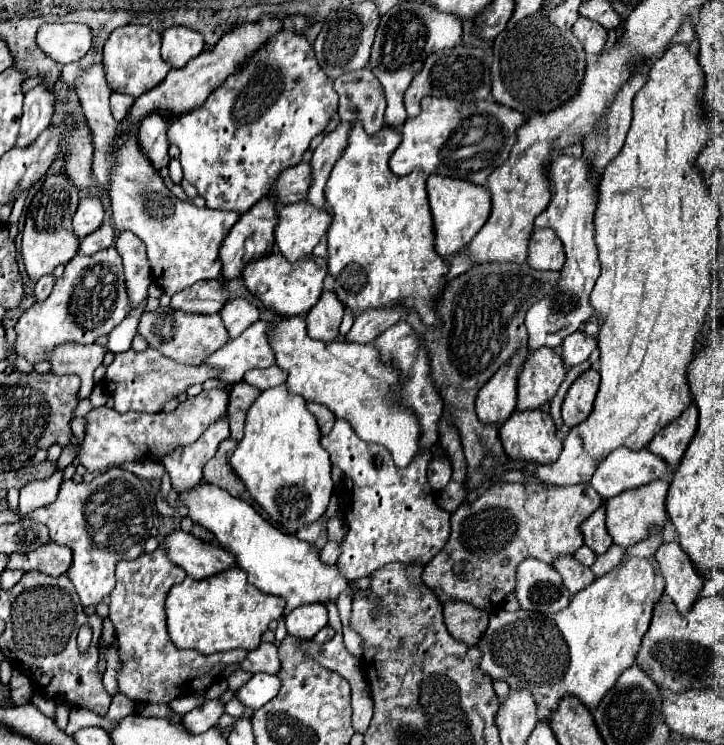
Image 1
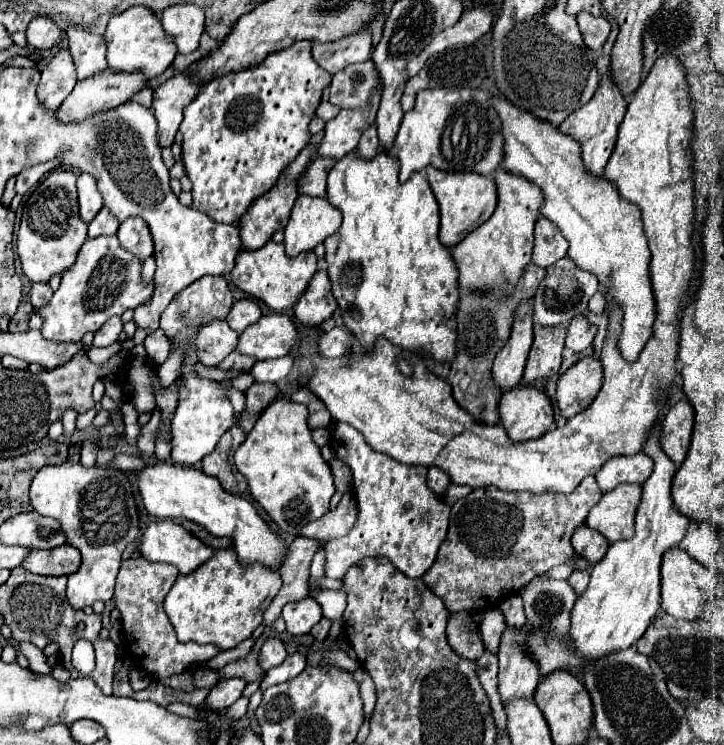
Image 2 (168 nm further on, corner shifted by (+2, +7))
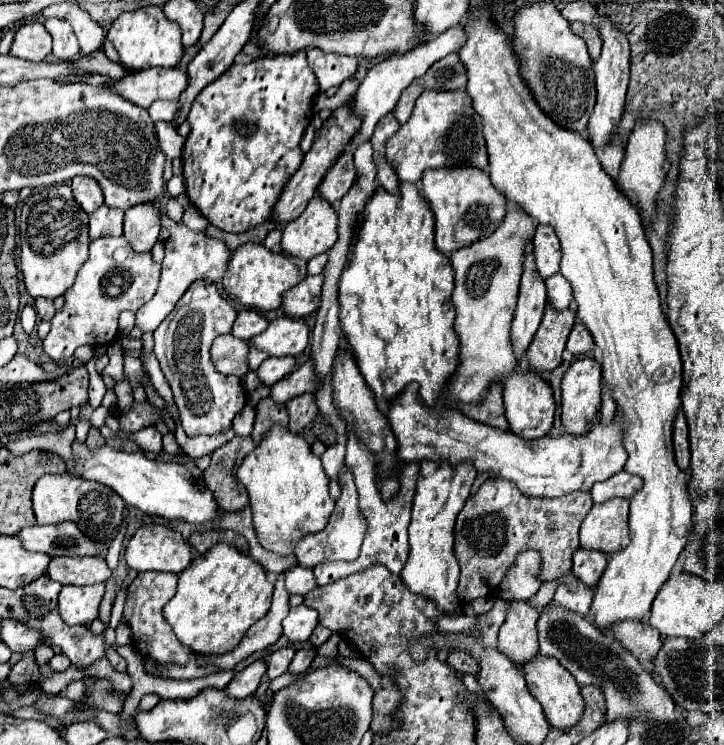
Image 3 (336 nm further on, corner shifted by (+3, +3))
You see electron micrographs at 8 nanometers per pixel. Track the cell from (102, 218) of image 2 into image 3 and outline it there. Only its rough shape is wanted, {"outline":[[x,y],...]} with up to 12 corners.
{"outline":[[101,206],[91,214],[89,238],[121,236],[123,212]]}

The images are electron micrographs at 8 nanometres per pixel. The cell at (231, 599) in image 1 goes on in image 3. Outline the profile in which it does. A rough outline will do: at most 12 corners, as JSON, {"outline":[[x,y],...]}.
{"outline":[[215,544],[163,616],[193,652],[227,654],[267,614],[261,564]]}

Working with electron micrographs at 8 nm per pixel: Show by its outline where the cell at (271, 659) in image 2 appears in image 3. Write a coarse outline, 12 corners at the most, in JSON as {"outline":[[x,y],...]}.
{"outline":[[281,648],[267,662],[267,676],[273,680],[287,670],[293,648]]}

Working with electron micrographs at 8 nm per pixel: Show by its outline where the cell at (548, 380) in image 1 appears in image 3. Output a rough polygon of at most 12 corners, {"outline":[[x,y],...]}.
{"outline":[[545,308],[527,348],[535,372],[561,364],[575,312]]}

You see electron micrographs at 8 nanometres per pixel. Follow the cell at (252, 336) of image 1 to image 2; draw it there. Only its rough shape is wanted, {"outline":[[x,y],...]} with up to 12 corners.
{"outline":[[286,314],[262,316],[240,334],[238,352],[286,356],[298,344]]}

